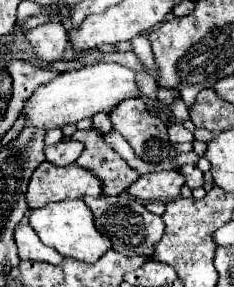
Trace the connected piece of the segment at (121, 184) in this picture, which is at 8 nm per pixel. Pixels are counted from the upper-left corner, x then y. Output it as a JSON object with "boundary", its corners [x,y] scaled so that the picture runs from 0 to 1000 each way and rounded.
{"boundary":[[[406,449],[321,456],[303,484],[363,498],[329,575],[406,596],[440,624],[440,679],[509,679],[568,631],[594,624],[594,603],[568,596],[474,512],[440,498],[440,470]]]}

